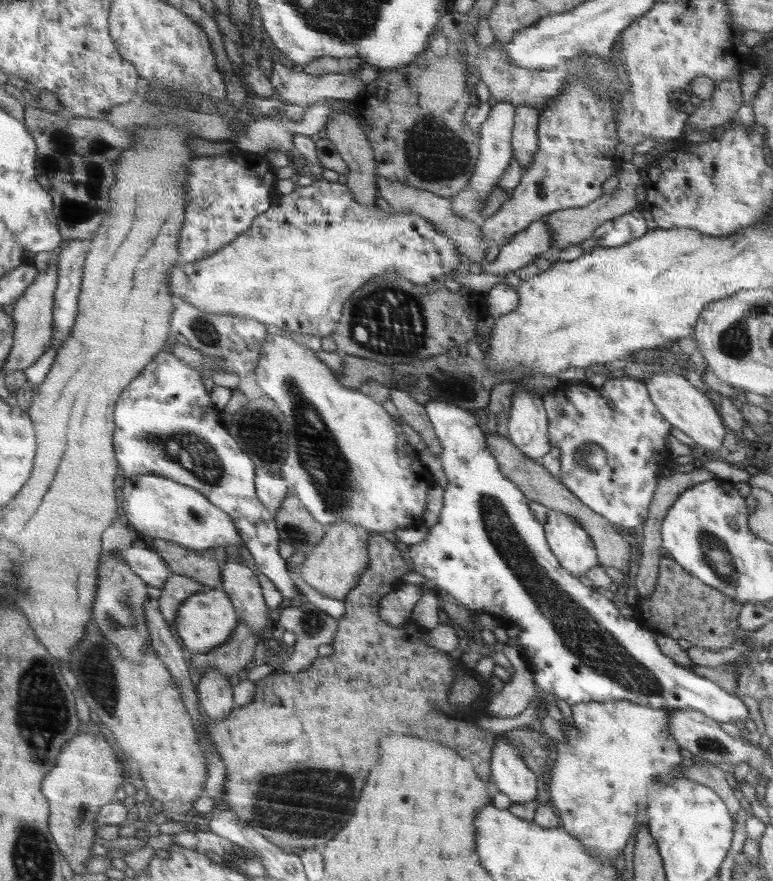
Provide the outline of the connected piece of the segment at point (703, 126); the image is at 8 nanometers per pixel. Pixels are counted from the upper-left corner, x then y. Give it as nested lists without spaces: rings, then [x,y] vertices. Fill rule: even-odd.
[[[734,78],[716,83],[713,91],[710,100],[703,101],[700,107],[690,111],[688,122],[692,128],[709,131],[720,124],[730,122],[743,105],[741,85]]]

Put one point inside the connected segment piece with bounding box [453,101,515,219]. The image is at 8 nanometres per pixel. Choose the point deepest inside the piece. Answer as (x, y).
(496, 150)

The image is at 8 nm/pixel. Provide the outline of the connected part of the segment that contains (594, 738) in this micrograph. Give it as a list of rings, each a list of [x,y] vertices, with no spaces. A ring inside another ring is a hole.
[[[614,699],[613,701],[602,701],[602,702],[581,702],[577,705],[571,706],[572,710],[572,722],[573,727],[569,725],[565,719],[565,734],[566,740],[557,741],[554,743],[555,746],[555,759],[553,769],[550,770],[550,796],[552,804],[556,808],[556,813],[561,819],[561,827],[567,830],[571,835],[581,840],[582,844],[586,846],[586,850],[593,856],[605,861],[616,860],[620,854],[620,850],[628,844],[630,840],[630,834],[634,832],[636,828],[636,812],[638,812],[638,802],[642,796],[646,796],[648,792],[648,786],[652,782],[656,782],[658,778],[668,778],[672,768],[676,764],[682,762],[682,756],[680,756],[680,748],[676,744],[676,739],[669,733],[669,709],[662,709],[660,707],[651,707],[643,705],[642,703],[630,702],[624,699]]]

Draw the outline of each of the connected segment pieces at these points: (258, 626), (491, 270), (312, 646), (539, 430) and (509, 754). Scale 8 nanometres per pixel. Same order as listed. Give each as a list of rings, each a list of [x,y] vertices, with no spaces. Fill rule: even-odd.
[[[230,558],[222,569],[221,589],[232,599],[240,620],[260,638],[266,626],[268,610],[254,572],[242,561]]]
[[[534,221],[528,228],[510,238],[503,248],[500,247],[496,259],[493,262],[484,262],[481,270],[488,274],[499,274],[509,280],[516,270],[524,268],[554,246],[553,236],[546,222]]]
[[[298,600],[290,607],[285,607],[281,609],[280,613],[276,614],[278,614],[279,626],[284,626],[285,630],[293,632],[294,636],[296,636],[296,642],[293,646],[294,652],[278,665],[277,670],[293,673],[307,669],[313,664],[314,660],[319,658],[319,646],[331,644],[332,640],[334,640],[337,631],[337,620],[332,615],[324,612],[324,610],[320,610],[310,601],[302,603]]]
[[[516,389],[508,416],[508,439],[522,452],[536,460],[550,450],[549,420],[546,420],[542,398]]]
[[[498,737],[493,746],[492,775],[496,791],[505,794],[512,803],[535,800],[538,790],[536,774],[506,737]]]

